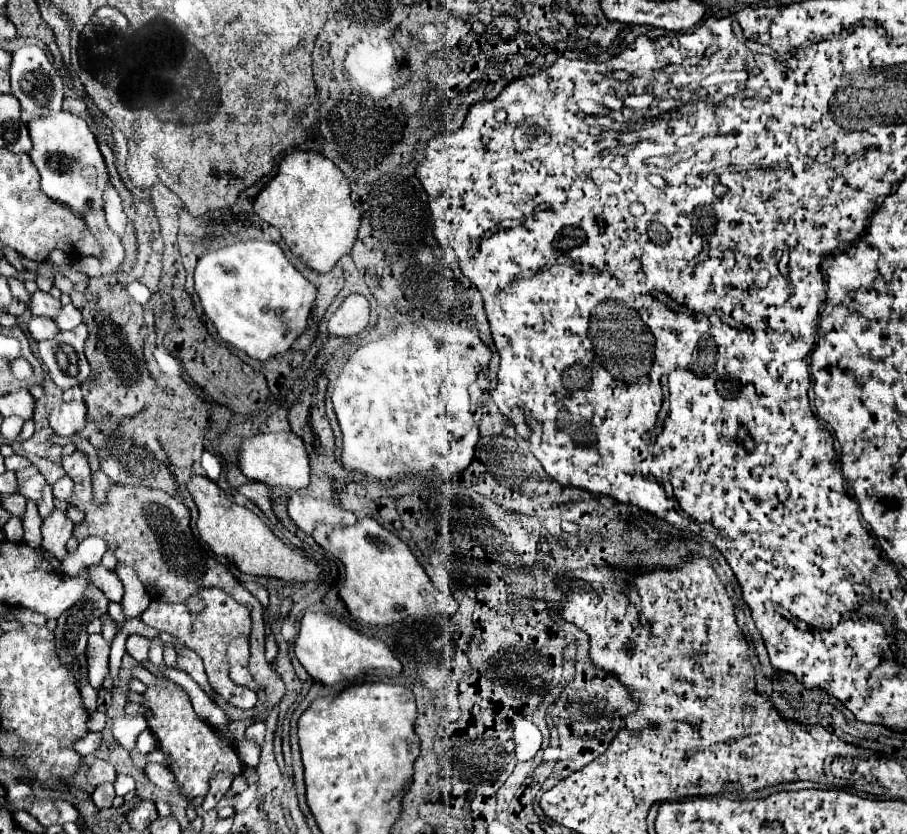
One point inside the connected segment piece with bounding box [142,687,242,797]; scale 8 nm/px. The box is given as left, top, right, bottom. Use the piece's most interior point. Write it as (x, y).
(195, 752)

